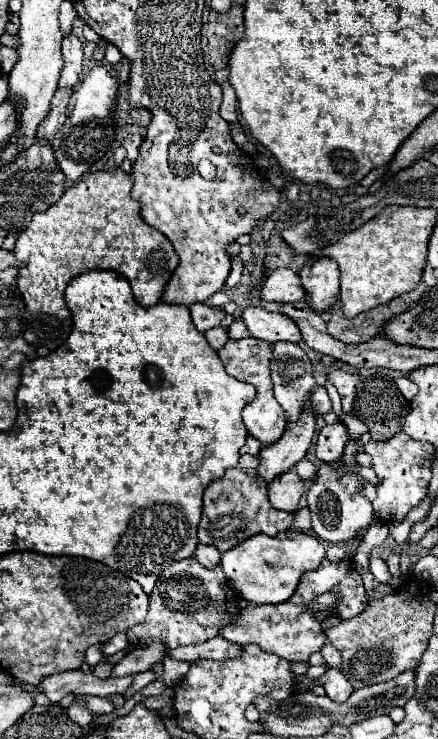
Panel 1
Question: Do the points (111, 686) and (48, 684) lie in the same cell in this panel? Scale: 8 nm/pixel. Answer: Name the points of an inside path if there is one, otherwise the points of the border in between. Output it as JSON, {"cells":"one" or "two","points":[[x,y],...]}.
{"cells":"one","points":[[80,685]]}

